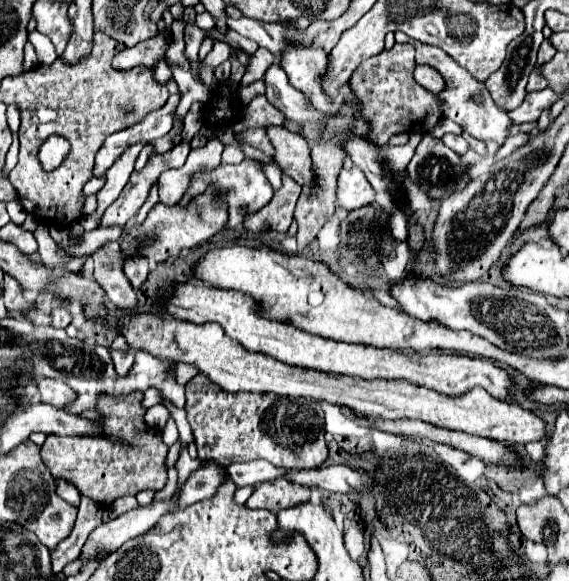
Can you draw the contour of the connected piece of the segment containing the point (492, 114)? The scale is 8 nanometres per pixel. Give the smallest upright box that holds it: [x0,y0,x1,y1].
[395,32,511,142]

